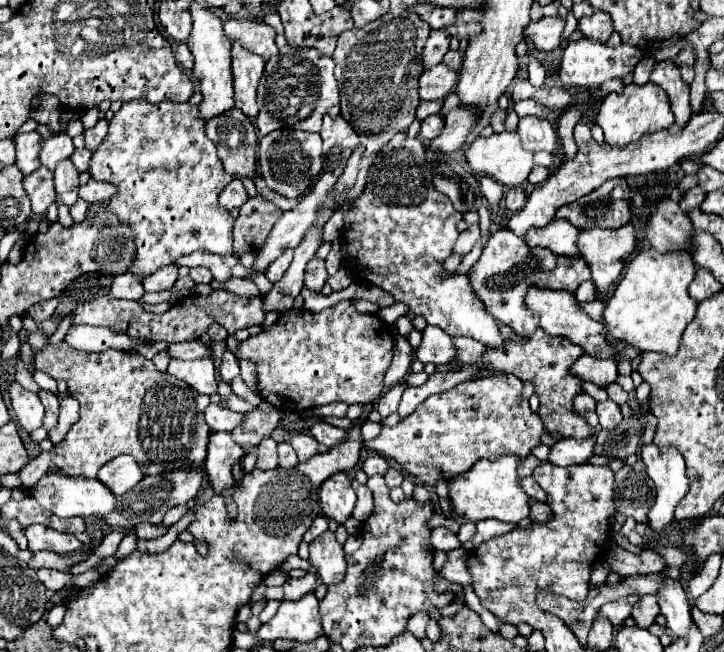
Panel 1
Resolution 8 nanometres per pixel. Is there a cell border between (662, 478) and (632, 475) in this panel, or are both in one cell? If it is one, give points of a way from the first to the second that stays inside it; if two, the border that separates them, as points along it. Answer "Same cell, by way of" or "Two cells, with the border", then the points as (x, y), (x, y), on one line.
Two cells, with the border (640, 459), (645, 463), (647, 474), (656, 486), (656, 502), (648, 513), (648, 523)

